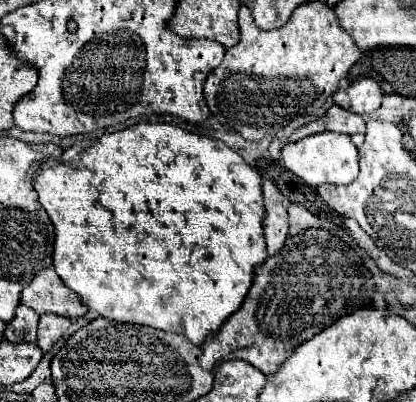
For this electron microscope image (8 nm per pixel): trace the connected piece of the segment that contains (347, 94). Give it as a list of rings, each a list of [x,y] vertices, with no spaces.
[[[364,77],[352,83],[348,89],[338,89],[332,95],[332,99],[346,111],[354,111],[358,115],[370,115],[380,107],[382,91],[374,79]]]

